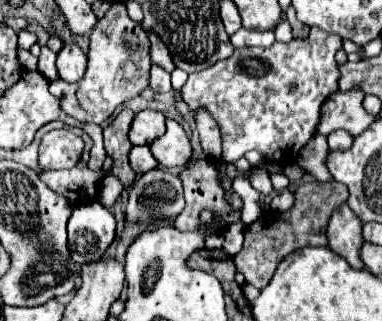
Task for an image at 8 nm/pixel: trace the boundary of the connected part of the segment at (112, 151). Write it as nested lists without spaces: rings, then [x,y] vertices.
[[[124,109],[104,129],[106,155],[112,159],[110,173],[114,173],[122,181],[124,189],[130,189],[134,179],[136,179],[136,173],[132,171],[132,167],[128,163],[128,151],[132,149],[132,145],[128,141],[128,129],[130,129],[132,119],[134,119],[134,113],[130,109]]]

